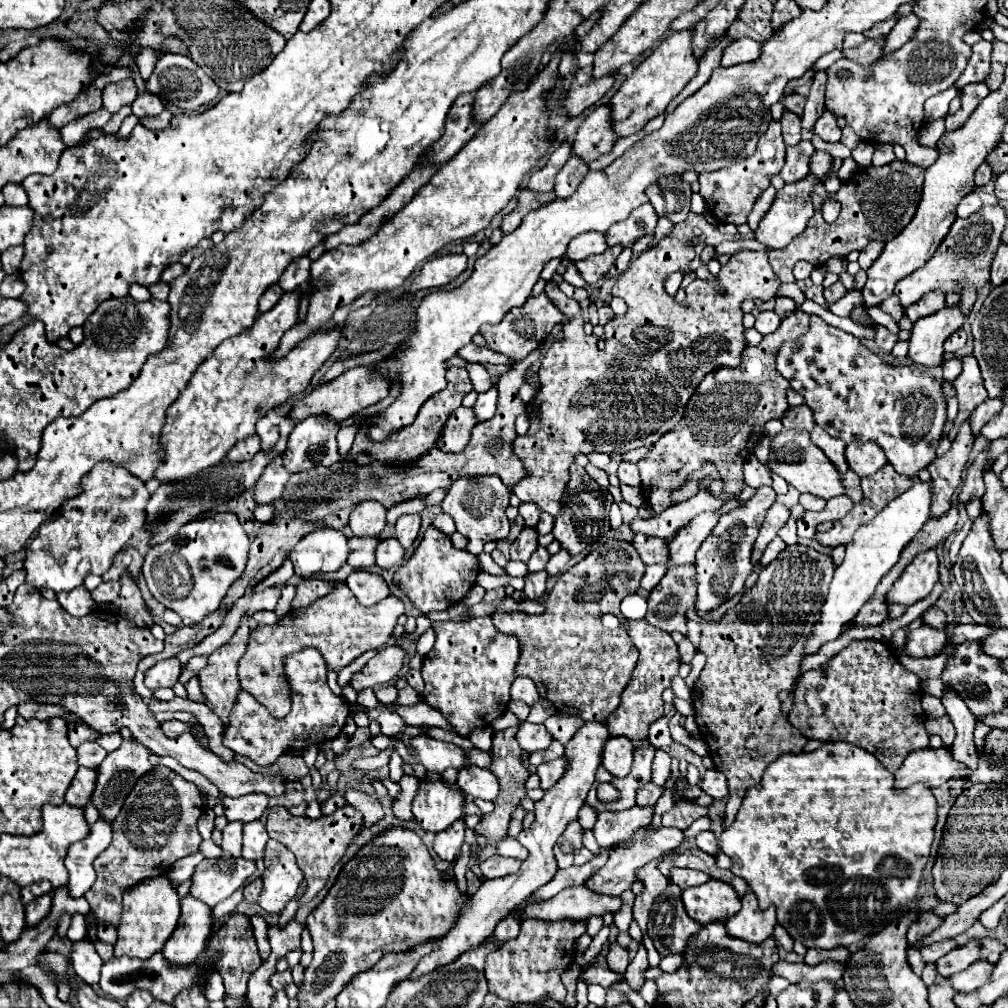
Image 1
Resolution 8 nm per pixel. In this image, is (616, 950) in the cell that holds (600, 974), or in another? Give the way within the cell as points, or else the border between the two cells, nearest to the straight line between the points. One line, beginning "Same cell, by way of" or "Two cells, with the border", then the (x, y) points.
Two cells, with the border (605, 957), (607, 959), (608, 969), (611, 969), (612, 971), (614, 971), (614, 973), (619, 973), (621, 974), (621, 976), (623, 976)

